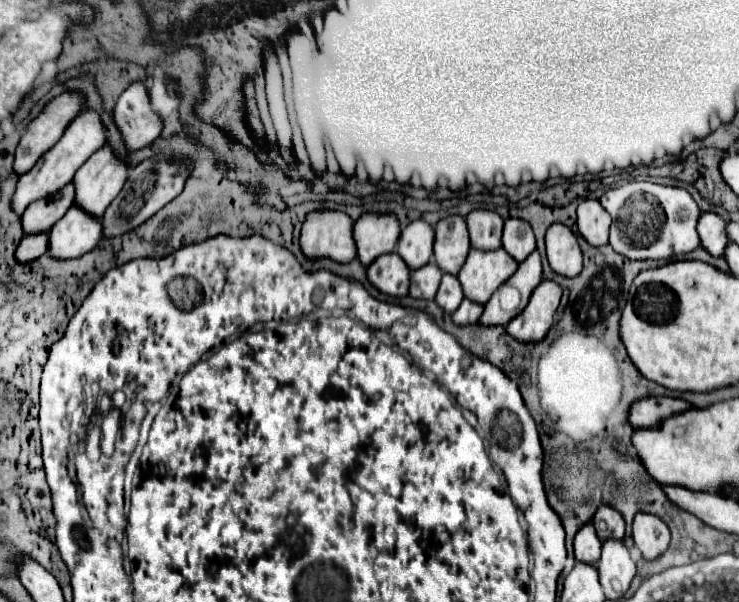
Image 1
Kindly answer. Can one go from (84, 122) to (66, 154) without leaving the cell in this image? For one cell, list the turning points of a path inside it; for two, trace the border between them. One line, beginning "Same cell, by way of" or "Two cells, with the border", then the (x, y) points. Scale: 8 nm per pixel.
Same cell, by way of (78, 137)

